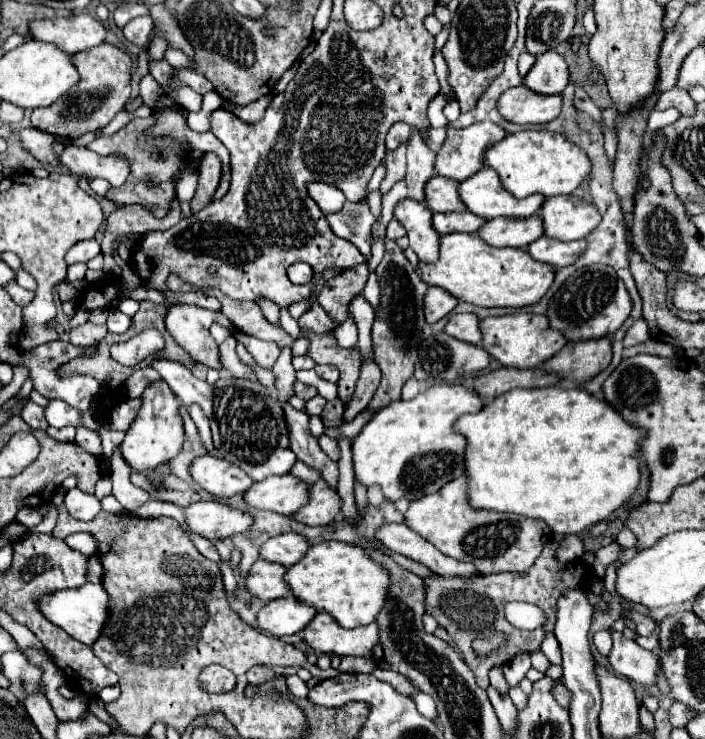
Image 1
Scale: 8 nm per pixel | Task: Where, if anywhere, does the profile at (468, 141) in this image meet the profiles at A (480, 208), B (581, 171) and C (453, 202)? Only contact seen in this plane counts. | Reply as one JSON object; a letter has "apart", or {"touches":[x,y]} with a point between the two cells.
{"A":{"touches":[473,174]},"B":{"touches":[488,149]},"C":{"touches":[447,177]}}

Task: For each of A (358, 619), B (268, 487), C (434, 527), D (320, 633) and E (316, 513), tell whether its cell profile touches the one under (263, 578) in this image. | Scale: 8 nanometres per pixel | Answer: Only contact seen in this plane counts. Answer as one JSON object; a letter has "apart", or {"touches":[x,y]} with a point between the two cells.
{"A":{"touches":[285,582]},"B":"apart","C":"apart","D":"apart","E":"apart"}

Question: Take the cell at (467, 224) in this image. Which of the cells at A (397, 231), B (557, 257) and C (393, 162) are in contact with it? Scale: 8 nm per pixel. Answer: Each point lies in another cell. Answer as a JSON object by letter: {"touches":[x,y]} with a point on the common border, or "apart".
{"A":"apart","B":"apart","C":"apart"}

